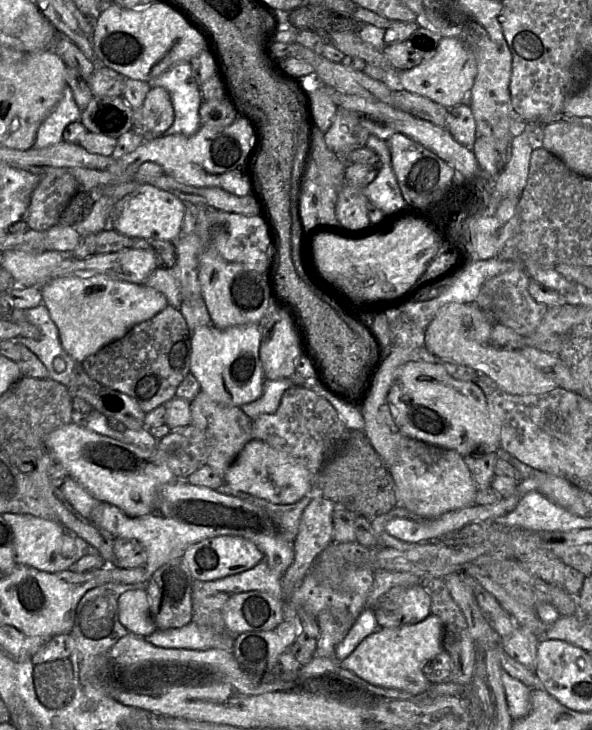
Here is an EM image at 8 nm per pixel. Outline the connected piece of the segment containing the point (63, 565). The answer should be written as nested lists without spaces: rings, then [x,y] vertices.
[[[1,514],[3,519],[11,526],[15,539],[15,556],[17,564],[33,567],[47,573],[59,573],[69,570],[78,560],[89,556],[89,547],[85,546],[80,537],[75,538],[75,553],[73,556],[65,558],[61,555],[61,539],[65,532],[63,526],[56,521],[43,519],[31,514]]]

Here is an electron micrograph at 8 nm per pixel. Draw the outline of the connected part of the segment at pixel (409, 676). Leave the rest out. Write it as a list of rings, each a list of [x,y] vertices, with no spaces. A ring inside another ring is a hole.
[[[432,613],[415,624],[378,628],[363,639],[340,666],[375,686],[420,695],[432,685],[424,674],[423,667],[444,649],[443,636],[443,622]]]

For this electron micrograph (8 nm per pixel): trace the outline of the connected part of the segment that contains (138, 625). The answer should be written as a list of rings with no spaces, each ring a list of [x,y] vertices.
[[[144,589],[126,591],[118,599],[119,620],[129,632],[148,637],[155,631],[148,607]]]

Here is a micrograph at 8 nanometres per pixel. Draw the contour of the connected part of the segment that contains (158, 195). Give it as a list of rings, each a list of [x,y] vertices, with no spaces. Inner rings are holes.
[[[140,185],[123,198],[122,207],[113,221],[113,228],[131,238],[175,241],[181,236],[183,217],[183,201],[152,185]]]

